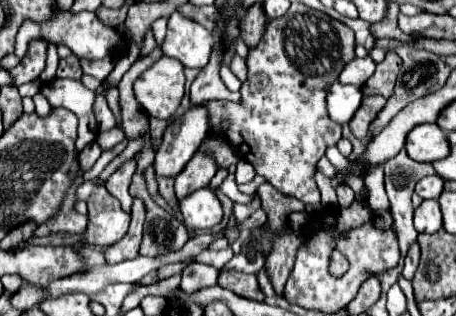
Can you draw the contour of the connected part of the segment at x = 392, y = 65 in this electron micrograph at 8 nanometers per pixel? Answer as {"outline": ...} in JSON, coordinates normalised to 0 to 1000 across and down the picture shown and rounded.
{"outline":[[[851,161],[851,168],[846,168],[846,187],[842,187],[838,199],[825,206],[820,237],[798,263],[794,294],[798,294],[798,301],[829,294],[829,301],[855,307],[860,288],[864,288],[864,263],[871,259],[879,206],[882,190],[871,168],[864,168],[864,161]]]}

